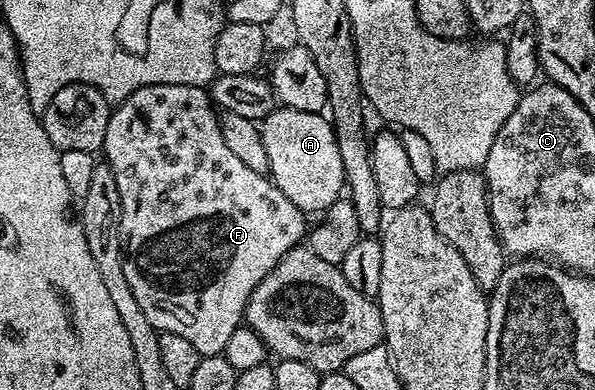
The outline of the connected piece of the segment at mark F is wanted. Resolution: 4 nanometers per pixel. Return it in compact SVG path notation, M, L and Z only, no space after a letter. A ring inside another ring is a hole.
M149 85L137 89L128 99L123 100L111 112L111 120L109 121L109 129L105 133L105 141L103 142L102 154L105 161L113 169L113 177L117 177L117 193L119 194L119 240L123 246L123 272L125 273L125 281L129 281L129 289L133 289L133 297L137 297L137 305L141 305L141 310L145 312L145 317L149 317L149 321L155 326L156 331L162 333L177 333L177 337L185 337L185 341L189 341L193 345L193 349L197 349L197 353L202 356L222 355L229 336L232 335L233 329L237 329L245 319L247 310L247 302L253 293L253 289L257 289L257 285L261 285L261 281L271 272L277 265L277 261L281 261L281 257L285 253L289 253L289 249L300 246L304 242L305 236L309 231L309 223L306 223L305 212L297 209L297 205L293 205L293 201L289 201L289 197L285 197L285 193L281 193L281 189L277 189L267 175L261 173L253 173L253 169L248 169L238 157L229 149L229 145L225 145L225 137L221 137L221 125L219 124L219 115L214 103L211 102L211 96L202 87L194 87L193 85Z

